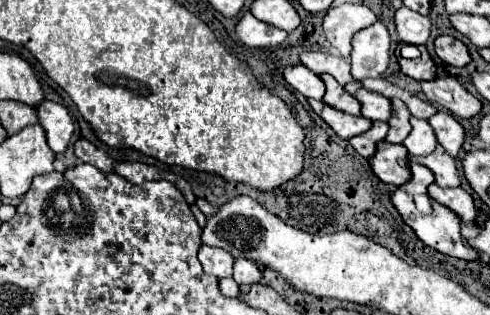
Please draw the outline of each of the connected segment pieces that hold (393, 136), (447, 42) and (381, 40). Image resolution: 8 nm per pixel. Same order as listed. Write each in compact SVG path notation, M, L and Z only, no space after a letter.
M391 99L391 107L393 107L393 113L391 113L391 119L387 121L389 123L389 133L387 133L385 141L387 143L403 143L403 139L411 131L411 123L409 123L411 113L403 105L403 101L399 101L399 99Z
M441 35L435 39L435 53L447 65L453 65L453 67L465 67L471 61L467 47L459 39L449 37L449 35Z
M381 21L361 29L353 37L351 75L355 81L365 77L379 77L389 65L389 31Z

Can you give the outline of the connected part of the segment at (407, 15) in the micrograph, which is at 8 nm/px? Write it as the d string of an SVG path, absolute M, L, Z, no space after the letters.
M401 7L395 13L395 27L397 27L399 39L409 45L425 45L431 33L429 17L423 17L407 7Z

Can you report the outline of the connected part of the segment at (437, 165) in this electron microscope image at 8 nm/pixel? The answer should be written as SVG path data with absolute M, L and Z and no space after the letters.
M437 145L435 151L425 157L409 155L409 161L417 161L417 163L425 165L427 169L431 169L435 175L435 183L441 187L459 187L461 185L461 179L457 175L457 167L455 167L455 159L451 155L447 155L441 145Z

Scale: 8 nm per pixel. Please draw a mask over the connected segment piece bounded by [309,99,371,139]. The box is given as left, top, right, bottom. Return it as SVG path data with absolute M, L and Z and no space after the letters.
M309 99L309 105L341 139L349 139L349 137L361 135L367 129L371 129L371 121L367 121L361 115L355 117L355 115L337 111L333 107L327 107L323 101L315 101L315 99Z

